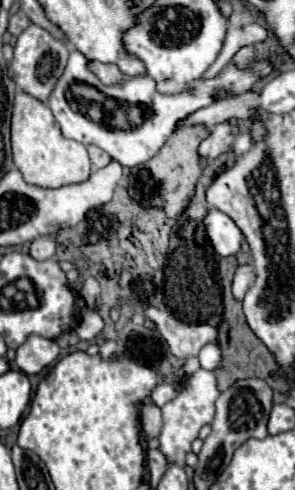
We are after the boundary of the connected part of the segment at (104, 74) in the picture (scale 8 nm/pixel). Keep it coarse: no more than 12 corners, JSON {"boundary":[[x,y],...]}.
{"boundary":[[88,61],[88,69],[104,83],[118,85],[130,81],[118,65]]}

